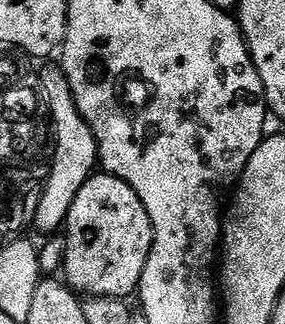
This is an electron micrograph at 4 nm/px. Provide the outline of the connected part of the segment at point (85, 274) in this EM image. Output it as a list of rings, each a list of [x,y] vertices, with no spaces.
[[[93,174],[78,190],[74,206],[70,206],[63,237],[62,276],[73,292],[85,297],[128,298],[139,289],[152,249],[152,223],[142,198],[122,178]]]

